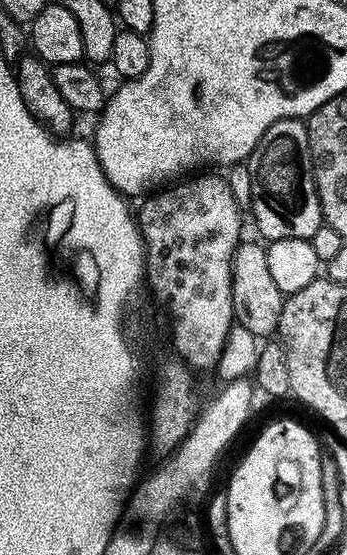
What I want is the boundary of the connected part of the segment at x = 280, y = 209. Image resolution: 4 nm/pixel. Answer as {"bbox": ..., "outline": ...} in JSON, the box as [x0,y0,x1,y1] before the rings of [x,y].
{"bbox":[249,118,323,242],"outline":[[[279,118],[263,133],[249,159],[253,176],[253,200],[249,213],[255,217],[258,237],[267,242],[310,239],[323,227],[323,213],[315,183],[307,123],[302,118]]]}

